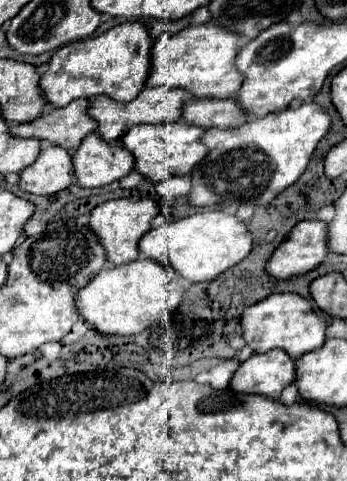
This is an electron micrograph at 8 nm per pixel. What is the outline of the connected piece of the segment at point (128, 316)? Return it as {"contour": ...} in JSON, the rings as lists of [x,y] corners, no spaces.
{"contour":[[[137,258],[123,266],[101,270],[85,288],[77,292],[77,310],[101,334],[139,334],[153,326],[163,312],[175,310],[185,298],[181,276],[171,268],[161,268],[157,260]]]}

